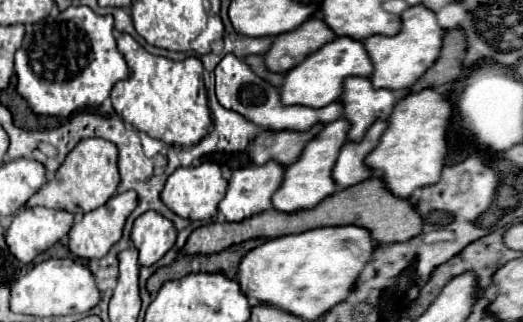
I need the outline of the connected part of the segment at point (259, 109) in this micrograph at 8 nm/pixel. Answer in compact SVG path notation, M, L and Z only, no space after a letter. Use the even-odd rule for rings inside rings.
M225 55L221 59L221 63L215 67L215 93L217 93L217 101L231 109L237 111L239 115L243 115L247 121L269 129L269 131L281 131L281 129L293 129L293 131L305 131L311 129L315 123L329 123L335 121L337 117L341 117L341 103L331 103L323 109L311 109L311 107L301 107L301 105L291 105L285 107L279 99L279 93L273 85L269 85L267 81L263 81L261 77L257 77L249 65L245 65L245 61L237 59L235 55Z

